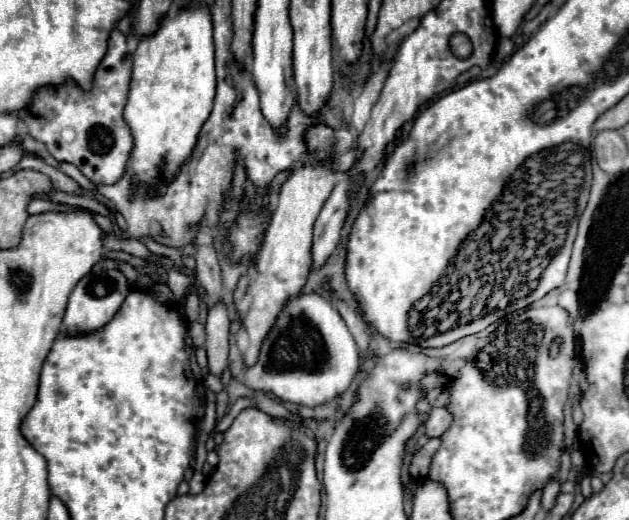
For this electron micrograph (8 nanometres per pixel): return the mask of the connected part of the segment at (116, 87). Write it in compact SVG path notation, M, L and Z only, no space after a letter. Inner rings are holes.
M115 27L109 35L109 41L107 41L107 53L101 59L99 67L95 69L93 87L89 91L85 91L69 79L65 79L59 85L41 87L35 93L33 103L23 113L27 133L33 139L41 141L57 161L73 163L95 185L113 185L113 183L117 183L121 179L121 175L125 173L125 167L127 167L127 161L129 161L129 155L131 155L131 149L133 149L131 131L129 131L129 127L123 119L123 107L127 103L129 81L131 81L131 53L127 49L125 35Z

